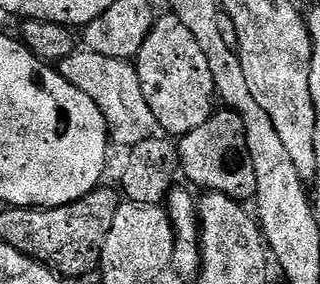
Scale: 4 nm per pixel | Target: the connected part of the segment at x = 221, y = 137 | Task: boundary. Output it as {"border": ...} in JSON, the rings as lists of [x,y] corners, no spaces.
{"border":[[[216,110],[194,130],[179,137],[179,171],[204,192],[221,192],[231,200],[255,201],[258,181],[254,174],[254,158],[246,146],[246,130],[242,118],[231,110]]]}

